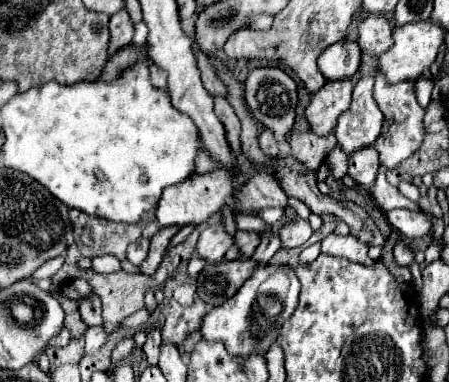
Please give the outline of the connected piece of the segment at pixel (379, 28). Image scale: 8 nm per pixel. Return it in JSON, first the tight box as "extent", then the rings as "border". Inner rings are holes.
{"extent":[358,16,392,58],"border":[[[368,16],[358,28],[358,44],[362,52],[378,58],[384,54],[392,44],[392,30],[390,20],[386,16]]]}

